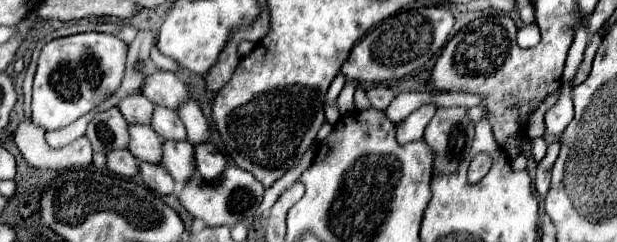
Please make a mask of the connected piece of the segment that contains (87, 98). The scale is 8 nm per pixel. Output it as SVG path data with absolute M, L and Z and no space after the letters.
M85 32L51 40L43 46L33 82L33 124L59 130L97 108L119 88L125 72L127 44L113 34Z

